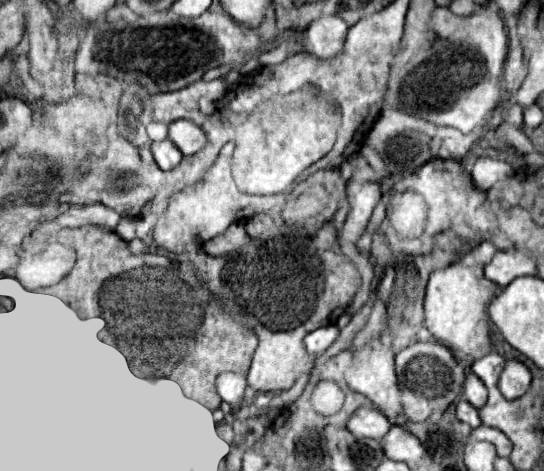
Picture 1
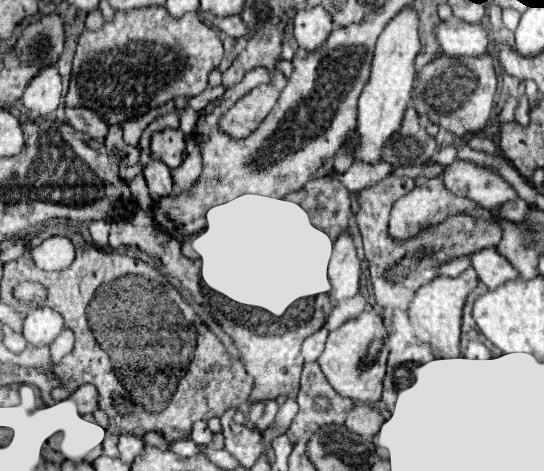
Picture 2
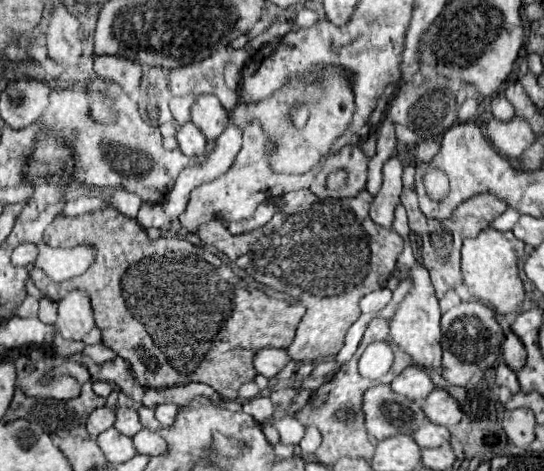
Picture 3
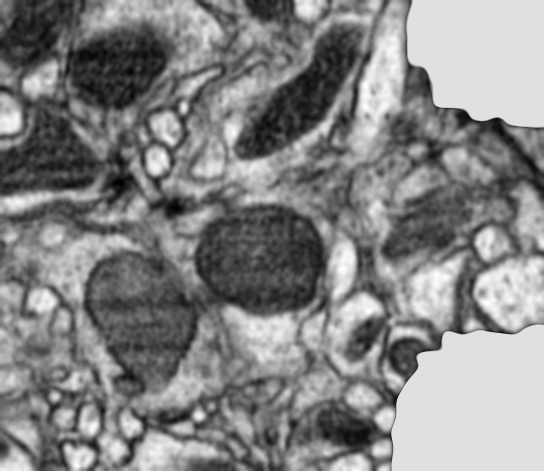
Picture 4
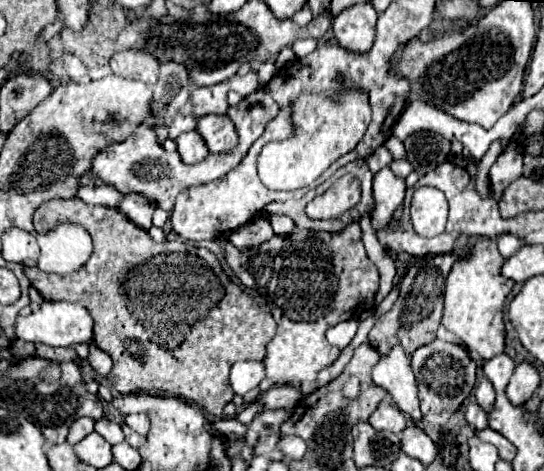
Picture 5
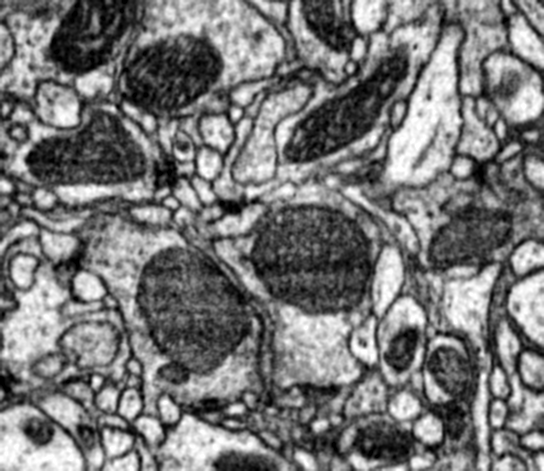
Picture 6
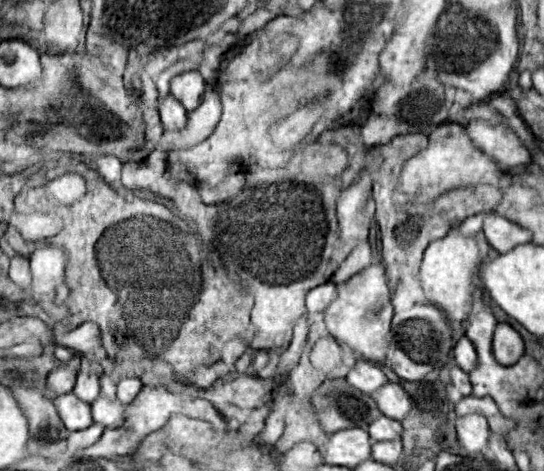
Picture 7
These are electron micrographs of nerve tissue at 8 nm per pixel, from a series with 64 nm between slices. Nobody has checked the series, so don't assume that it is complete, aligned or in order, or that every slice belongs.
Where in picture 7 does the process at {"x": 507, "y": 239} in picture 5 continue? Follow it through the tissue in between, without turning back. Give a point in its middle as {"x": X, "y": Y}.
{"x": 470, "y": 227}

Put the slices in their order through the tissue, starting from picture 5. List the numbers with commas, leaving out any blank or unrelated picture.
5, 1, 3, 7, 2, 4, 6

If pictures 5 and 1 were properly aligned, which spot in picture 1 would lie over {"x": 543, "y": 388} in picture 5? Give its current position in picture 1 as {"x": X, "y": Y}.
{"x": 535, "y": 384}

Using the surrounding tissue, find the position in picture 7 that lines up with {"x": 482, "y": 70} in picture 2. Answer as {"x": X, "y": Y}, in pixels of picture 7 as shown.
{"x": 504, "y": 32}

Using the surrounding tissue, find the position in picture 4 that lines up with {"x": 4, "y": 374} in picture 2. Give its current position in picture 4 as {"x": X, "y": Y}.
{"x": 3, "y": 354}

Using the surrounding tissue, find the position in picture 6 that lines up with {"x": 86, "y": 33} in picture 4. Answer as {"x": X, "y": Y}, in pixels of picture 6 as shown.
{"x": 144, "y": 33}

